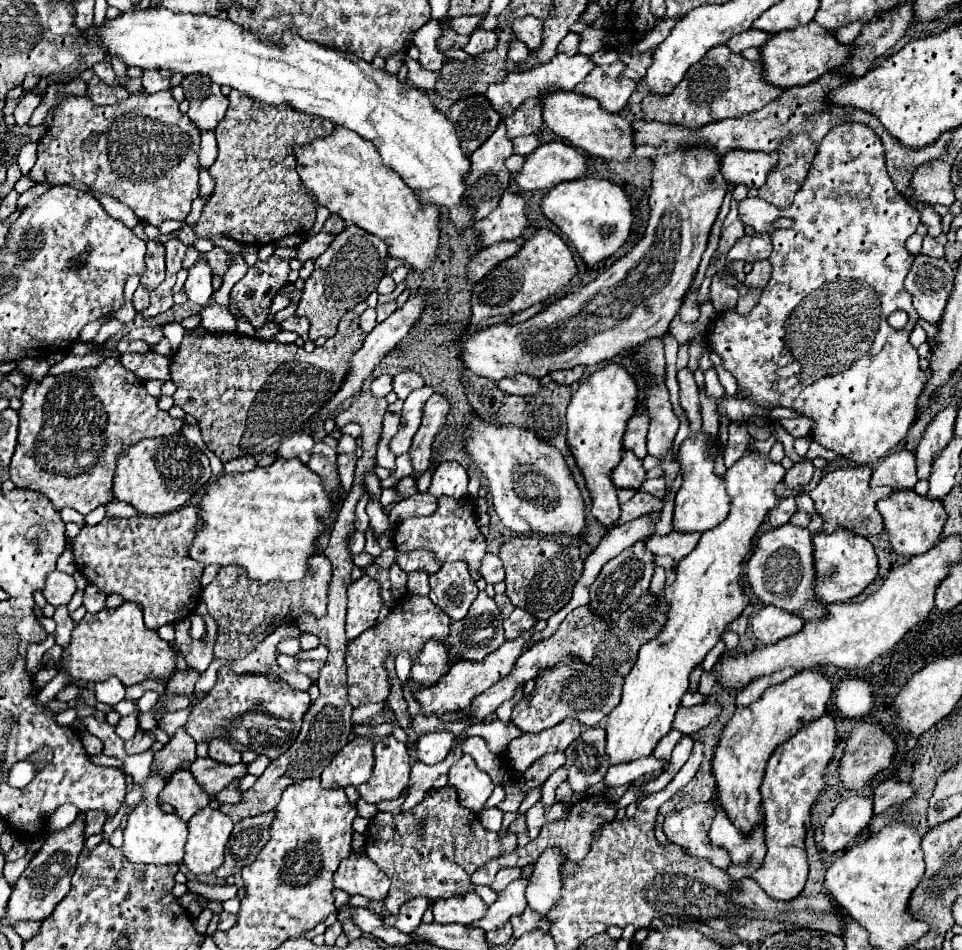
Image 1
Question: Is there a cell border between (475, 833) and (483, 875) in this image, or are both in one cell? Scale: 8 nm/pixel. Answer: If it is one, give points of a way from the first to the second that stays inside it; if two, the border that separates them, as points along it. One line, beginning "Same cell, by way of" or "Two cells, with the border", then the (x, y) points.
Two cells, with the border (474, 885), (472, 884), (472, 876), (478, 868), (487, 864), (488, 860), (501, 856), (501, 853), (512, 853), (519, 847)

